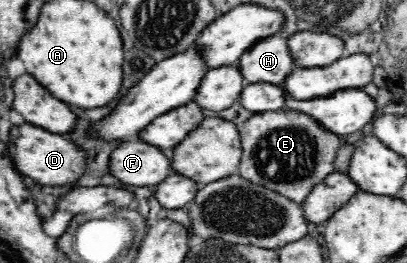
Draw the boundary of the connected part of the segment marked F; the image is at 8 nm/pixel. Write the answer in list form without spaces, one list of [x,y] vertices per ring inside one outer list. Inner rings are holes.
[[[136,138],[123,141],[109,156],[110,174],[121,187],[151,187],[170,176],[166,151]]]

